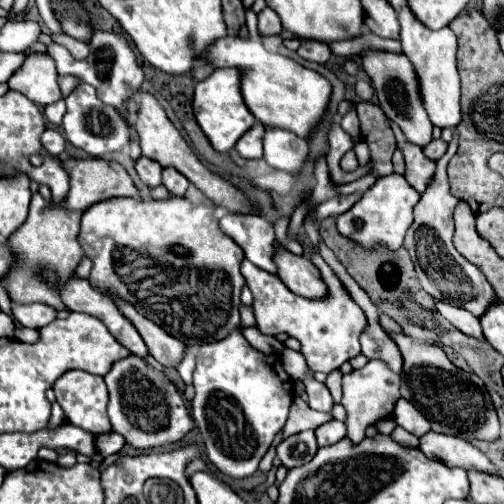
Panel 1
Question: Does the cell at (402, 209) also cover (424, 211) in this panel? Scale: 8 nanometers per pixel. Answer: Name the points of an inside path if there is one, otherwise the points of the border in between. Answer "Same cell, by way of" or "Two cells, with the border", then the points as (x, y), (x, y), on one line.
Two cells, with the border (403, 248), (406, 231), (413, 223), (413, 208), (421, 197)

